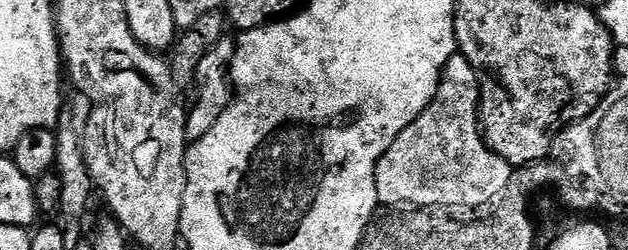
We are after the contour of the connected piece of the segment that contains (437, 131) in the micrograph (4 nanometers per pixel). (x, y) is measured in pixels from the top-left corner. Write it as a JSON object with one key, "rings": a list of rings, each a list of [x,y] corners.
{"rings":[[[461,54],[454,55],[442,71],[442,85],[432,102],[380,158],[374,171],[379,205],[409,206],[411,209],[446,210],[442,208],[478,208],[501,197],[508,186],[512,165],[486,145],[478,119],[478,102],[482,98],[480,73]]]}

